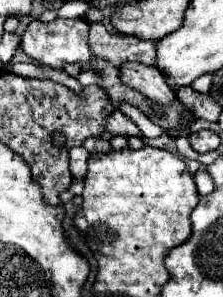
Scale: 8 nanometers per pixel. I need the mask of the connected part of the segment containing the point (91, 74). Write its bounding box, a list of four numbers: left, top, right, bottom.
[21,18,103,86]

